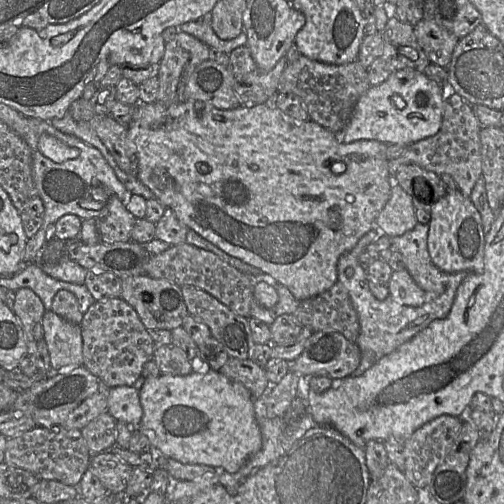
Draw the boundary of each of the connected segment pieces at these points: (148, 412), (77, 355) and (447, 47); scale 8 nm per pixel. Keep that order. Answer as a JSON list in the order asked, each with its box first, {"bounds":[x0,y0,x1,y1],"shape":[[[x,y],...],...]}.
[{"bounds":[136,369,262,473],"shape":[[[210,369],[206,373],[192,372],[184,376],[161,374],[148,377],[139,394],[143,417],[136,427],[147,435],[152,448],[165,457],[185,464],[213,466],[229,473],[236,473],[262,446],[254,398],[243,384],[229,379],[220,371]]]},{"bounds":[42,311,84,372],"shape":[[[47,311],[42,319],[42,328],[53,372],[84,364],[80,325],[73,324],[54,312]]]},{"bounds":[413,16,459,68],"shape":[[[425,16],[418,21],[413,25],[413,30],[430,63],[447,68],[459,39],[431,16]]]}]

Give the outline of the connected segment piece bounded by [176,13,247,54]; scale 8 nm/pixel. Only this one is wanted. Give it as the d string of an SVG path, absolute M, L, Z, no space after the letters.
M207 13L197 21L186 22L176 27L179 27L181 32L194 36L209 48L215 48L227 54L230 54L237 47L246 45L247 35L245 32L232 41L222 40L214 32L211 21L211 13Z

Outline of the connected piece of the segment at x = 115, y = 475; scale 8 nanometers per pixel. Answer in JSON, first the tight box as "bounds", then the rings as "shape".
{"bounds":[90,451,134,493],"shape":[[[103,451],[94,454],[90,469],[111,493],[122,493],[126,490],[134,467],[116,454]]]}

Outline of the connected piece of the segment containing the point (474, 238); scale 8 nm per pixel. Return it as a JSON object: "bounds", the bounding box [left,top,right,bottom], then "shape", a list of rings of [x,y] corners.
{"bounds":[427,190,485,273],"shape":[[[448,190],[430,209],[427,249],[432,262],[447,273],[481,272],[484,266],[485,231],[480,213],[469,197],[457,190]]]}

